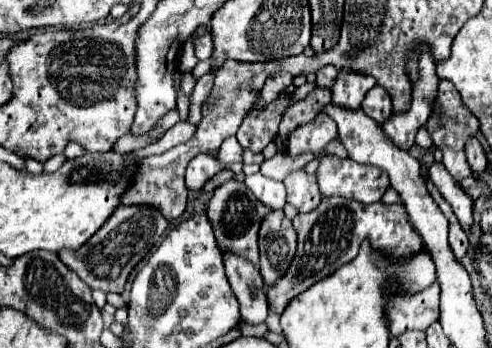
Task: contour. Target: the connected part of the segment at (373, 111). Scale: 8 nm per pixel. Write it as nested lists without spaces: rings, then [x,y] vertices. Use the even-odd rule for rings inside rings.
[[[375,85],[367,95],[365,95],[365,101],[363,101],[363,111],[373,117],[377,123],[381,123],[381,119],[385,119],[385,115],[389,115],[389,111],[393,111],[391,107],[391,99],[387,95],[387,91],[381,87],[381,85]]]

